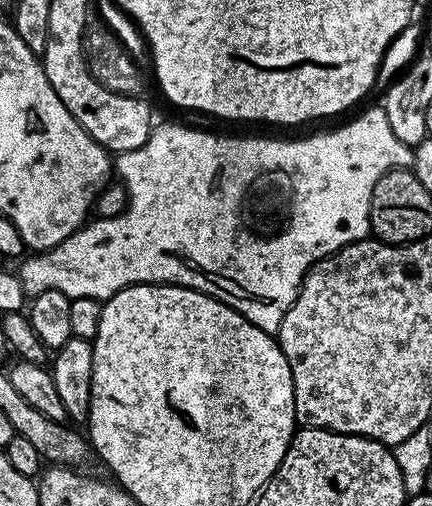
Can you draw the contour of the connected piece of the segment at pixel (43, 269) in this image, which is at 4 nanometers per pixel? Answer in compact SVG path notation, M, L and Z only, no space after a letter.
M378 106L378 108L370 108L363 114L359 120L354 120L351 124L346 124L343 128L338 128L335 132L322 132L319 136L306 136L303 140L261 140L258 136L217 136L214 132L201 132L198 128L185 128L182 124L162 124L159 126L151 127L150 137L144 142L144 146L140 146L136 150L128 150L121 153L116 160L116 172L120 177L121 183L125 185L128 201L126 208L123 210L121 216L94 218L89 222L82 225L78 231L72 233L64 242L57 244L55 248L51 248L49 252L40 252L37 254L30 254L21 261L22 269L17 269L17 275L22 280L22 286L27 294L31 297L38 296L44 290L60 290L60 294L69 296L71 300L76 298L92 298L93 300L107 301L110 297L115 296L120 290L131 288L134 284L177 284L180 288L194 288L197 292L208 294L212 298L216 298L220 302L224 302L232 310L236 310L248 322L252 322L260 330L269 332L271 334L277 333L280 322L284 318L284 314L288 314L288 310L292 306L292 302L298 296L298 292L302 288L302 280L306 277L306 273L317 260L323 260L325 256L331 256L334 252L339 252L344 246L348 246L357 240L367 239L371 235L370 231L370 203L372 202L372 190L376 186L376 182L380 182L380 178L384 174L388 174L393 168L408 168L414 167L414 151L415 149L409 148L404 142L400 142L400 138L396 138L392 126L388 126L388 114L385 107Z

